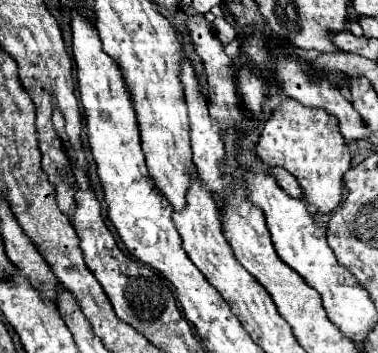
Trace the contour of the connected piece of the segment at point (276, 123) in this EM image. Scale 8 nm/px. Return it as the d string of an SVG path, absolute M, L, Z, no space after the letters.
M295 99L281 103L263 125L257 155L265 165L285 167L295 175L303 189L303 199L317 207L317 211L329 213L339 205L343 175L351 169L351 155L339 131L337 117L325 109L309 109Z

